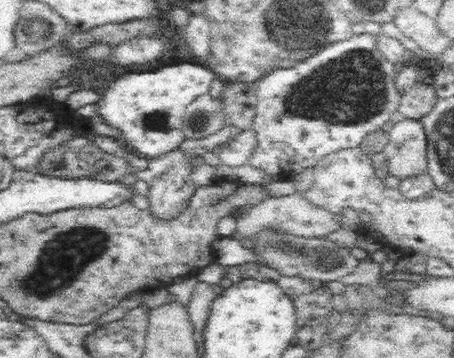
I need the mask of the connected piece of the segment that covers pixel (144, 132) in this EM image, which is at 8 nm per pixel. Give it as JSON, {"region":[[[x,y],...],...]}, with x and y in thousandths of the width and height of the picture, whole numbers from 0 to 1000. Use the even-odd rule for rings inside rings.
{"region":[[[374,176],[352,193],[328,196],[326,204],[273,204],[269,215],[242,223],[240,246],[227,260],[229,271],[211,288],[211,310],[238,344],[238,355],[264,372],[260,394],[267,394],[280,419],[308,441],[348,441],[405,399],[403,335],[412,302],[427,277],[460,260],[474,215],[476,207],[447,176]]]}

